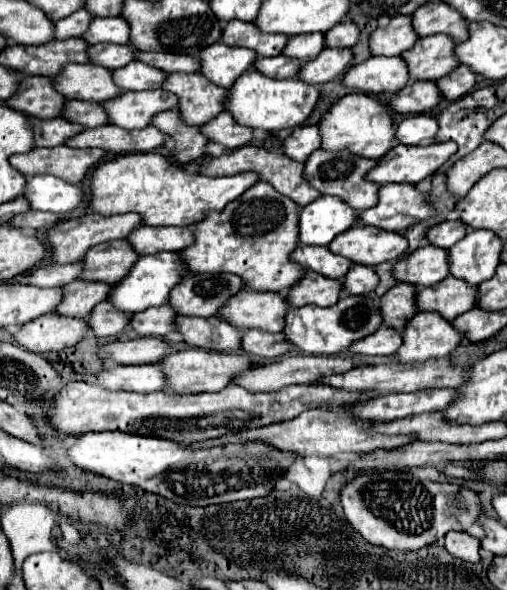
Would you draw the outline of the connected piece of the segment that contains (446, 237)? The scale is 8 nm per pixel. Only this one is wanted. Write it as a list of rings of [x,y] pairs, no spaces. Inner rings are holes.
[[[455,219],[455,221],[443,221],[443,223],[433,225],[433,227],[425,233],[425,237],[429,239],[431,245],[441,247],[441,249],[449,249],[449,247],[455,245],[459,239],[463,239],[465,233],[467,233],[465,223],[461,223],[459,219]]]

